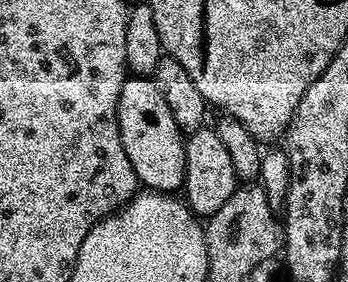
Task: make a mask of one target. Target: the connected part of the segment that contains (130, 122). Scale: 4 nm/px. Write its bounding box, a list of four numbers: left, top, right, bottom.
[116,79,186,193]

